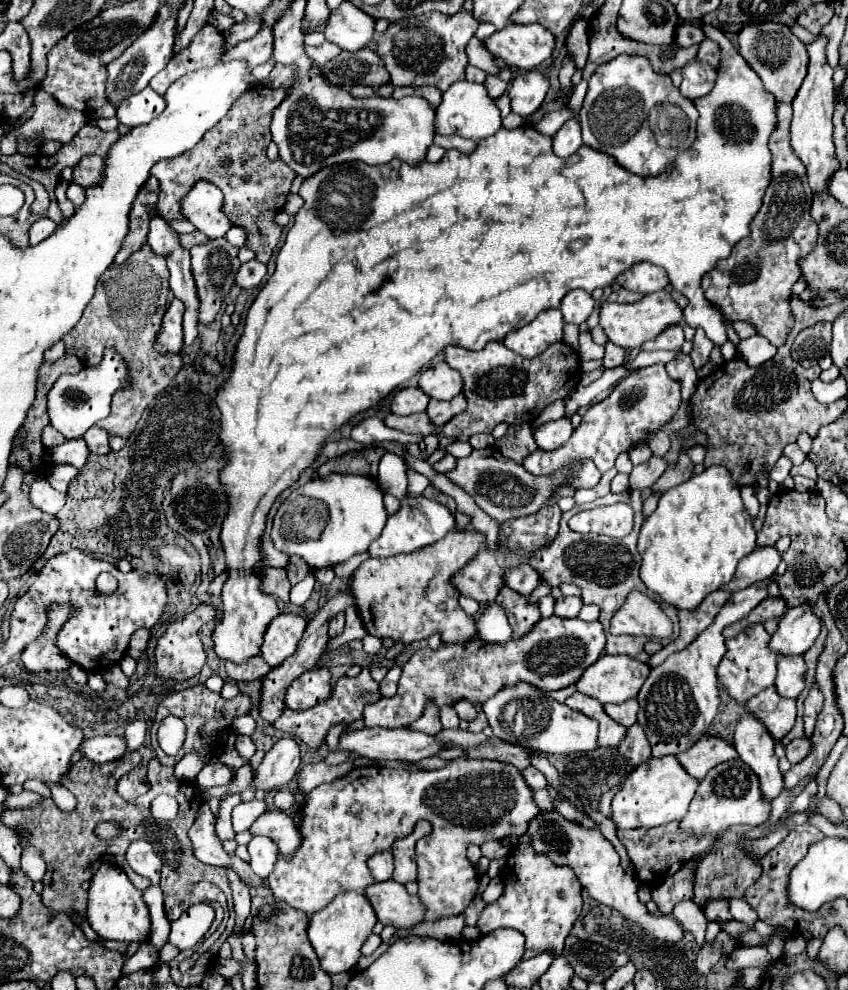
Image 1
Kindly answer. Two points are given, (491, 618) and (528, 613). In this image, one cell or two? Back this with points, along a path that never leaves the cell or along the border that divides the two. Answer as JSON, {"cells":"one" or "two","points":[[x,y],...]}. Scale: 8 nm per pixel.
{"cells":"two","points":[[496,601],[505,609],[505,612],[507,613],[509,624],[511,625],[511,628],[513,628],[512,639]]}

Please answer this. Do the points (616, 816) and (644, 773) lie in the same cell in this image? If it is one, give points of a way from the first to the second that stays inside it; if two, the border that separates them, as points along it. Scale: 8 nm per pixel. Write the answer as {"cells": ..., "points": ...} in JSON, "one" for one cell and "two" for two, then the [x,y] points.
{"cells":"one","points":[[623,806]]}

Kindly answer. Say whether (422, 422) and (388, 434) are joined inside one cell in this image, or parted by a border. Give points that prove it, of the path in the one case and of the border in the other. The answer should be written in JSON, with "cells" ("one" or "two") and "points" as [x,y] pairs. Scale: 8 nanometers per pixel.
{"cells":"two","points":[[382,417],[383,422],[393,430],[404,432],[405,434],[419,434],[425,437]]}

